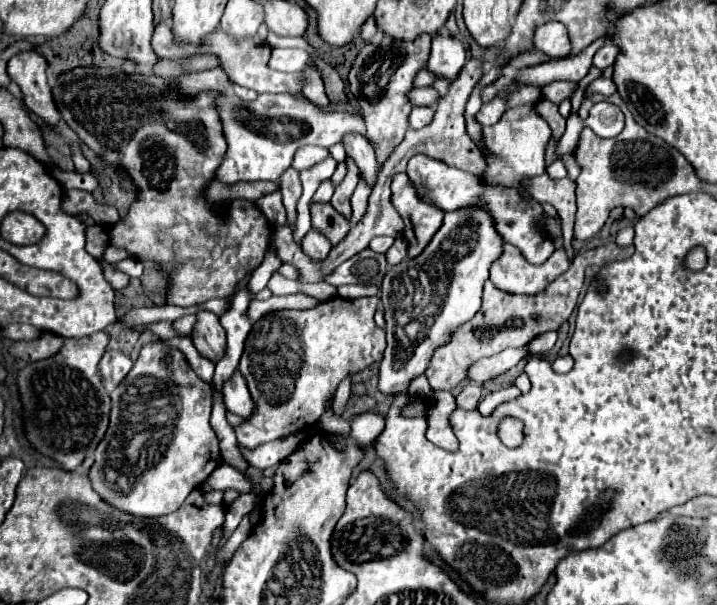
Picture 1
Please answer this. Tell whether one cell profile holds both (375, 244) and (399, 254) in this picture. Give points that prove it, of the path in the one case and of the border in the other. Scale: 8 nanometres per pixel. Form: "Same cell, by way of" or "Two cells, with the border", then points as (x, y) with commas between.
Two cells, with the border (385, 254), (386, 251), (394, 244), (395, 238)

